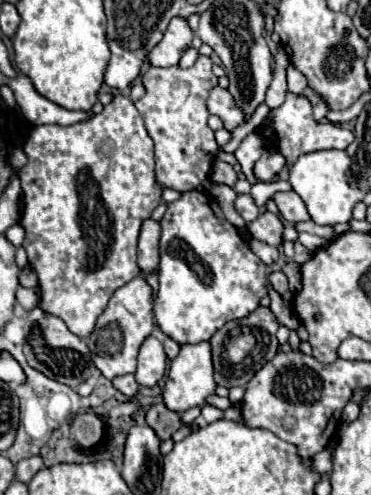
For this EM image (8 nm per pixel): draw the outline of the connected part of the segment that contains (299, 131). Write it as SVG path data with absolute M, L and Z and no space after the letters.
M288 93L286 95L286 101L276 107L276 109L270 109L266 121L270 123L272 131L274 131L274 147L278 153L284 155L286 159L286 165L294 165L296 159L304 153L310 153L310 151L322 151L322 149L346 149L354 135L352 131L336 125L336 123L330 123L330 121L316 121L314 115L312 115L312 103L308 101L308 97L304 95L294 95L294 93Z

